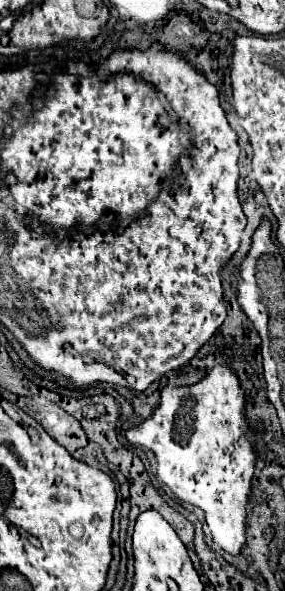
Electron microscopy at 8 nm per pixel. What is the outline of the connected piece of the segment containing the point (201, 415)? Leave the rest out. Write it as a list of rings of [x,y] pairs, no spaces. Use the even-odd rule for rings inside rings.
[[[217,365],[205,379],[191,387],[165,387],[161,393],[161,403],[153,415],[125,433],[129,443],[147,447],[155,453],[157,481],[167,485],[181,501],[201,507],[205,511],[205,523],[213,535],[213,541],[231,555],[237,555],[245,543],[247,493],[255,463],[255,437],[245,423],[243,405],[245,397],[237,377],[229,367]]]

